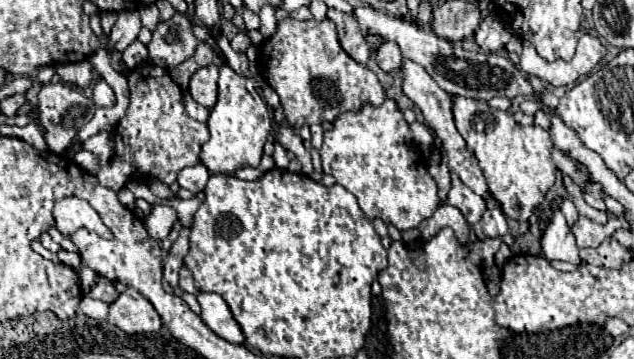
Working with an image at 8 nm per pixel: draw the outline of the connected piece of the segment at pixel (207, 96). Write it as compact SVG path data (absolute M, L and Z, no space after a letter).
M215 64L199 67L189 79L189 93L191 97L201 103L203 107L211 109L217 99L217 81L219 67Z

